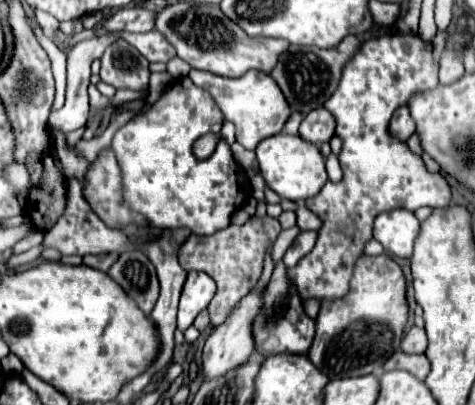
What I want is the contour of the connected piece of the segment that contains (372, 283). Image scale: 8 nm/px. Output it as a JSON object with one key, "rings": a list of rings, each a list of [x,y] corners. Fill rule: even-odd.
{"rings":[[[386,254],[378,258],[362,256],[354,264],[348,294],[336,300],[324,298],[320,302],[316,336],[308,350],[308,358],[330,380],[378,374],[390,358],[390,348],[392,354],[400,348],[406,320],[406,282],[400,266]]]}

